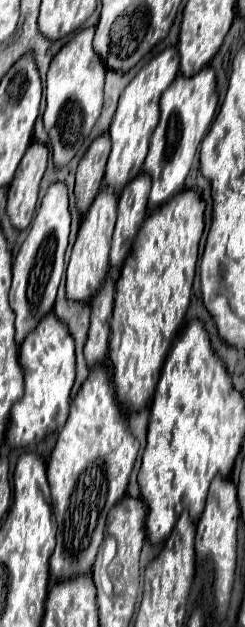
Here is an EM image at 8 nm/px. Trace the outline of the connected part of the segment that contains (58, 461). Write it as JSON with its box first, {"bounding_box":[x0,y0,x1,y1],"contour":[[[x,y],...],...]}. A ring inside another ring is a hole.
{"bounding_box":[47,366,139,580],"contour":[[[93,366],[77,396],[71,400],[69,418],[47,462],[51,506],[57,520],[57,546],[49,560],[49,572],[55,580],[91,572],[103,540],[107,512],[125,496],[137,450],[139,442],[121,416],[109,372],[105,366]]]}

